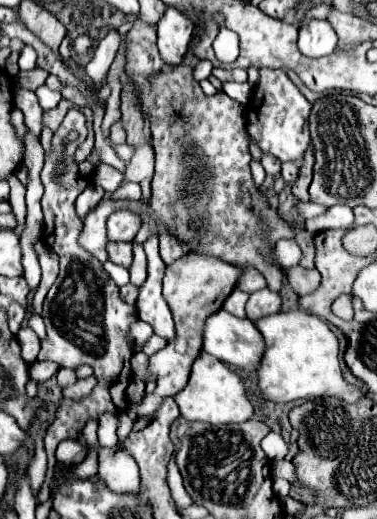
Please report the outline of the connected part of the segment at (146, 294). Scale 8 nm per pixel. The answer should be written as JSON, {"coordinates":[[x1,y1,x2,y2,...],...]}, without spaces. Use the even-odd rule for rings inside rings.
{"coordinates":[[157,236,149,238,145,244,145,254,149,260,149,276,145,280,145,284,139,288,139,298,137,298,137,314,141,320,149,322,155,330,157,336,165,338,165,340,173,340,175,338,175,322,173,322,173,314,167,306,167,302,161,296,161,280,165,276,165,264,159,256,159,240]]}

